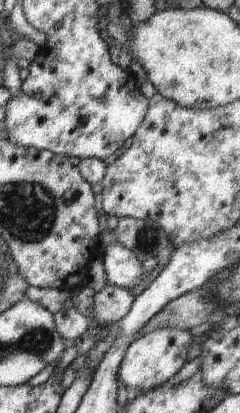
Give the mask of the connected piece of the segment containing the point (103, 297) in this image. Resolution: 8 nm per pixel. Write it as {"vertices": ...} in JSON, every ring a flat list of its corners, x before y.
{"vertices":[[103,285,100,291,94,292,91,316,88,322,95,321,97,326,113,324,121,320,129,310,133,296,127,289,115,285]]}

